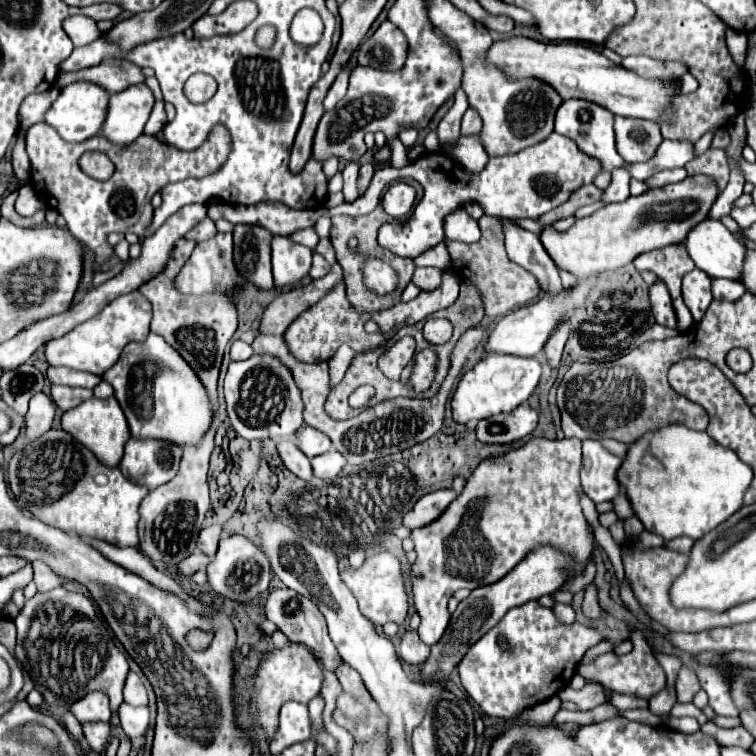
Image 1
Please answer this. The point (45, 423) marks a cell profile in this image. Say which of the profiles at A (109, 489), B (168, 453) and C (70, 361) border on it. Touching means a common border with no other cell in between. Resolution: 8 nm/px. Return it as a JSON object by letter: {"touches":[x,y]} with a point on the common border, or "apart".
{"A":{"touches":[42,436]},"B":"apart","C":"apart"}

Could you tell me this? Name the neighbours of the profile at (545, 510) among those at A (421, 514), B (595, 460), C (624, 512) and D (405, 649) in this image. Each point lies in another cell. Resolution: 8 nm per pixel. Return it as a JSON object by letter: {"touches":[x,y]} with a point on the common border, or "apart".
{"A":{"touches":[438,518]},"B":{"touches":[580,467]},"C":"apart","D":{"touches":[422,640]}}

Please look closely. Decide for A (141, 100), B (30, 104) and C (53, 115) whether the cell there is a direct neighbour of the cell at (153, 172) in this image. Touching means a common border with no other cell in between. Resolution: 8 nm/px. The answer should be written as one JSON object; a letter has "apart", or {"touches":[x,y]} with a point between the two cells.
{"A":{"touches":[119,145]},"B":{"touches":[34,124]},"C":{"touches":[63,138]}}

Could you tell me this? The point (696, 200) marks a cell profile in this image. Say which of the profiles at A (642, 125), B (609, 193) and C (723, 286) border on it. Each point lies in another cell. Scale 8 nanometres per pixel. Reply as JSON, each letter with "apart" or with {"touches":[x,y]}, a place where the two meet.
{"A":"apart","B":{"touches":[617,201]},"C":"apart"}

